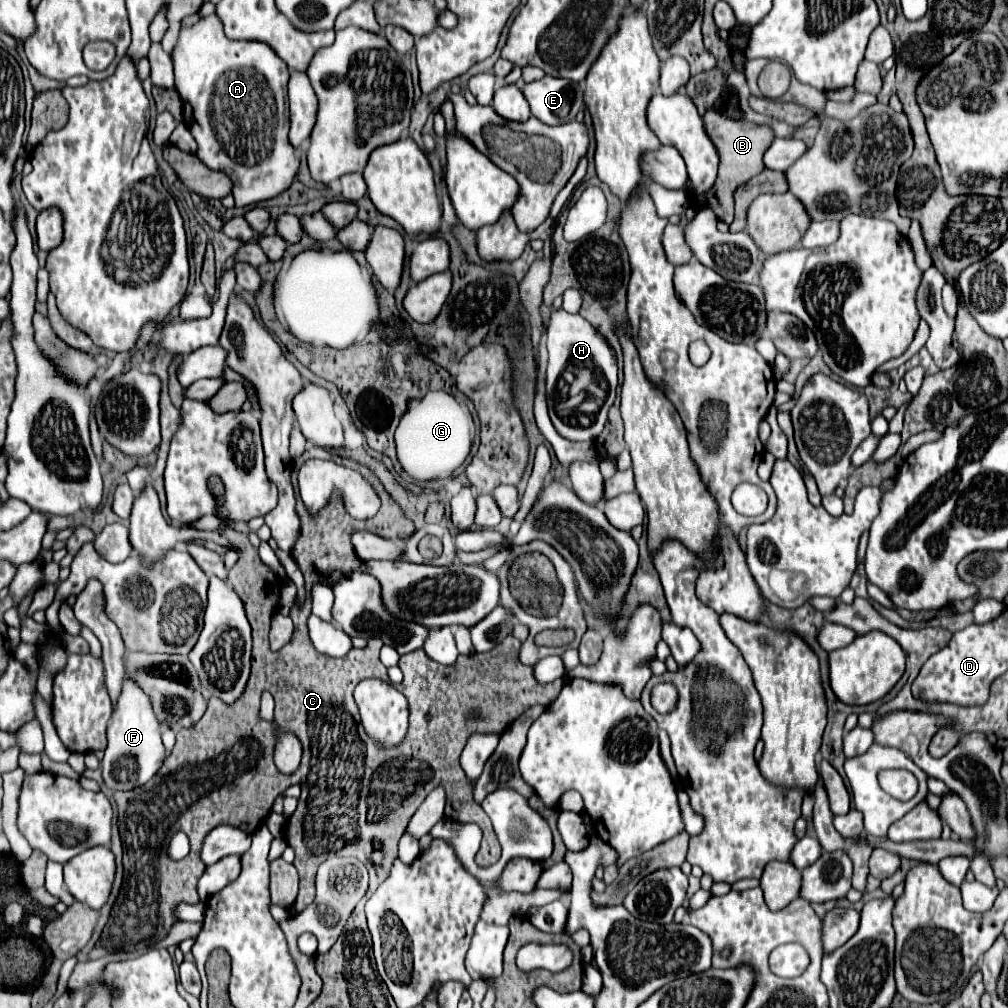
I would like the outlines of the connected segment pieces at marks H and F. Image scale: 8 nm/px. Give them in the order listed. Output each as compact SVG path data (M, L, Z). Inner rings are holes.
M565 310L551 312L551 320L545 332L545 344L549 350L547 406L549 406L549 416L555 430L567 440L595 442L607 424L607 412L615 402L617 360L615 360L613 348L591 324L587 324L587 320L583 320L579 314L567 314ZM605 362L607 362L607 368L605 368ZM607 376L609 376L609 382L607 382ZM571 382L581 382L583 384L581 392L585 394L585 400L599 404L599 420L589 420L589 426L585 426L583 420L577 420L575 408L569 408L565 404L571 398ZM605 404L607 404L607 410L605 410Z
M123 678L121 694L115 702L111 722L107 726L107 750L103 756L103 780L109 790L133 790L151 780L163 766L165 748L161 742L161 722L155 716L151 698L131 678Z

